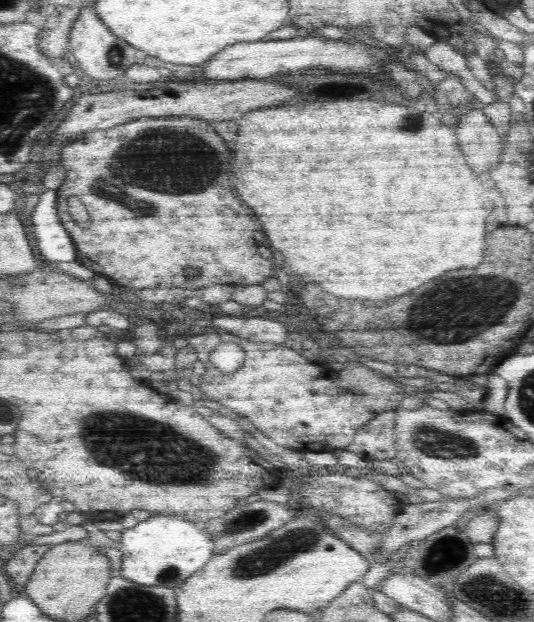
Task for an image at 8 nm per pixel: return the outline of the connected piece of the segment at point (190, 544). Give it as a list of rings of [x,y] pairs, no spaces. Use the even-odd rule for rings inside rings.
[[[151,516],[133,528],[123,529],[117,548],[123,553],[120,576],[146,586],[175,588],[217,554],[214,541],[200,525],[182,516]]]

